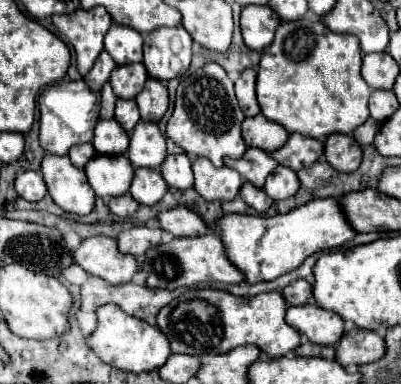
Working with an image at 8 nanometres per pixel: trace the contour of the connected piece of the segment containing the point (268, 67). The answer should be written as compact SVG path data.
M298 20L282 22L276 30L274 42L262 52L258 80L256 80L256 98L260 110L272 122L282 124L290 134L298 132L310 138L326 138L330 134L352 134L362 122L368 120L368 96L370 86L360 76L362 52L358 38L354 34L336 34L328 30L320 20Z

